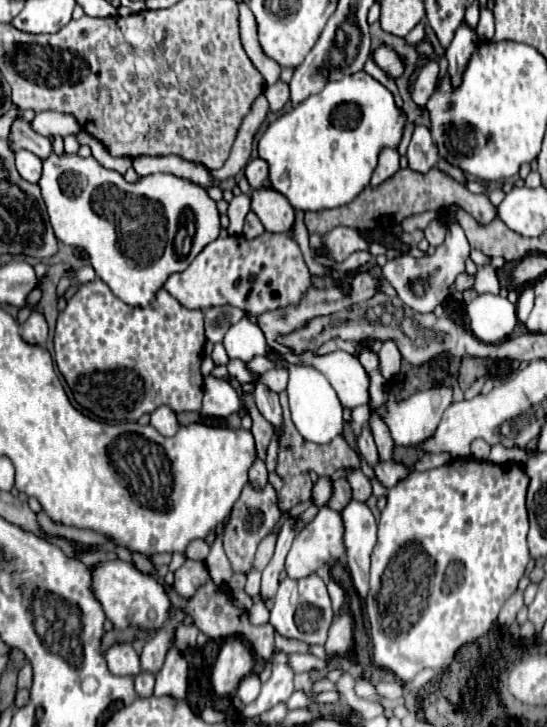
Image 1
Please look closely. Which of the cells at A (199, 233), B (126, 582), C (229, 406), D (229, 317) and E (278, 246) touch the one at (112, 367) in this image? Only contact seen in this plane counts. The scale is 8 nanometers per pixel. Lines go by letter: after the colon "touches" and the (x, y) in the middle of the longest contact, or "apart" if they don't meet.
A: touches (124, 301)
B: apart
C: touches (202, 394)
D: touches (203, 326)
E: touches (180, 302)

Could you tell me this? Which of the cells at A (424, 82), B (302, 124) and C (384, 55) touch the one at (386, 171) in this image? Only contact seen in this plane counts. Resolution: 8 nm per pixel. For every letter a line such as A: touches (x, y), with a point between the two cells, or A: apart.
A: apart
B: touches (377, 160)
C: apart

